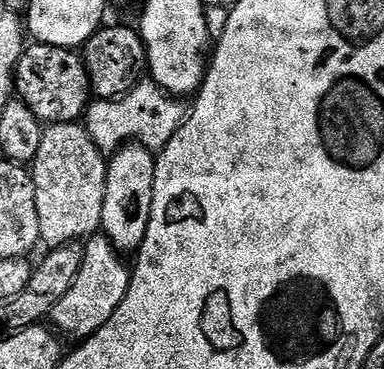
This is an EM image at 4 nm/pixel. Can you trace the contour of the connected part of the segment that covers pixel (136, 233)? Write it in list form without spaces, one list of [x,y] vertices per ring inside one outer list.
[[[126,145],[113,152],[106,164],[106,196],[101,230],[114,242],[119,252],[133,252],[141,247],[146,236],[152,193],[154,192],[155,152],[141,145]]]

